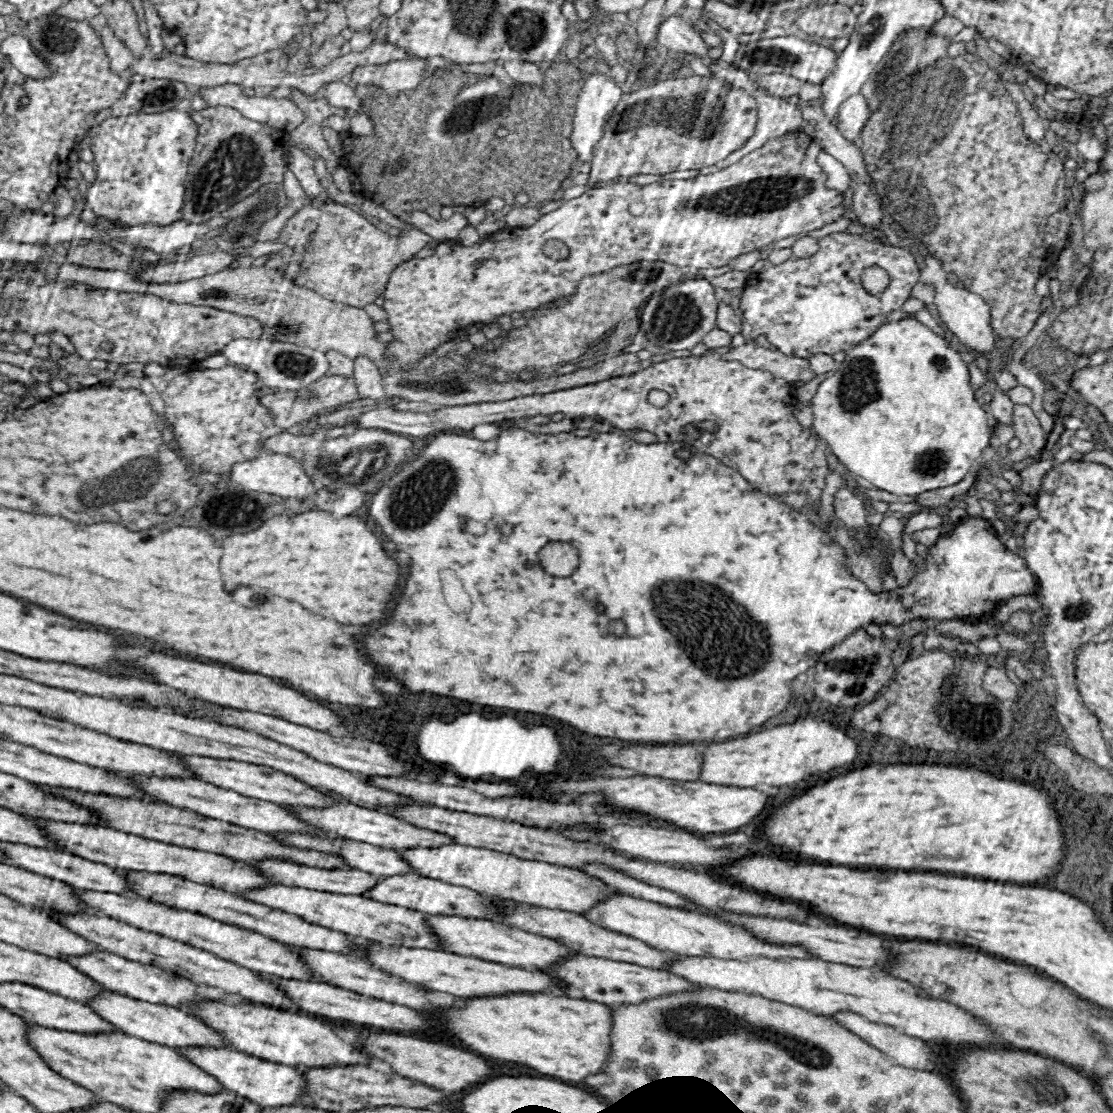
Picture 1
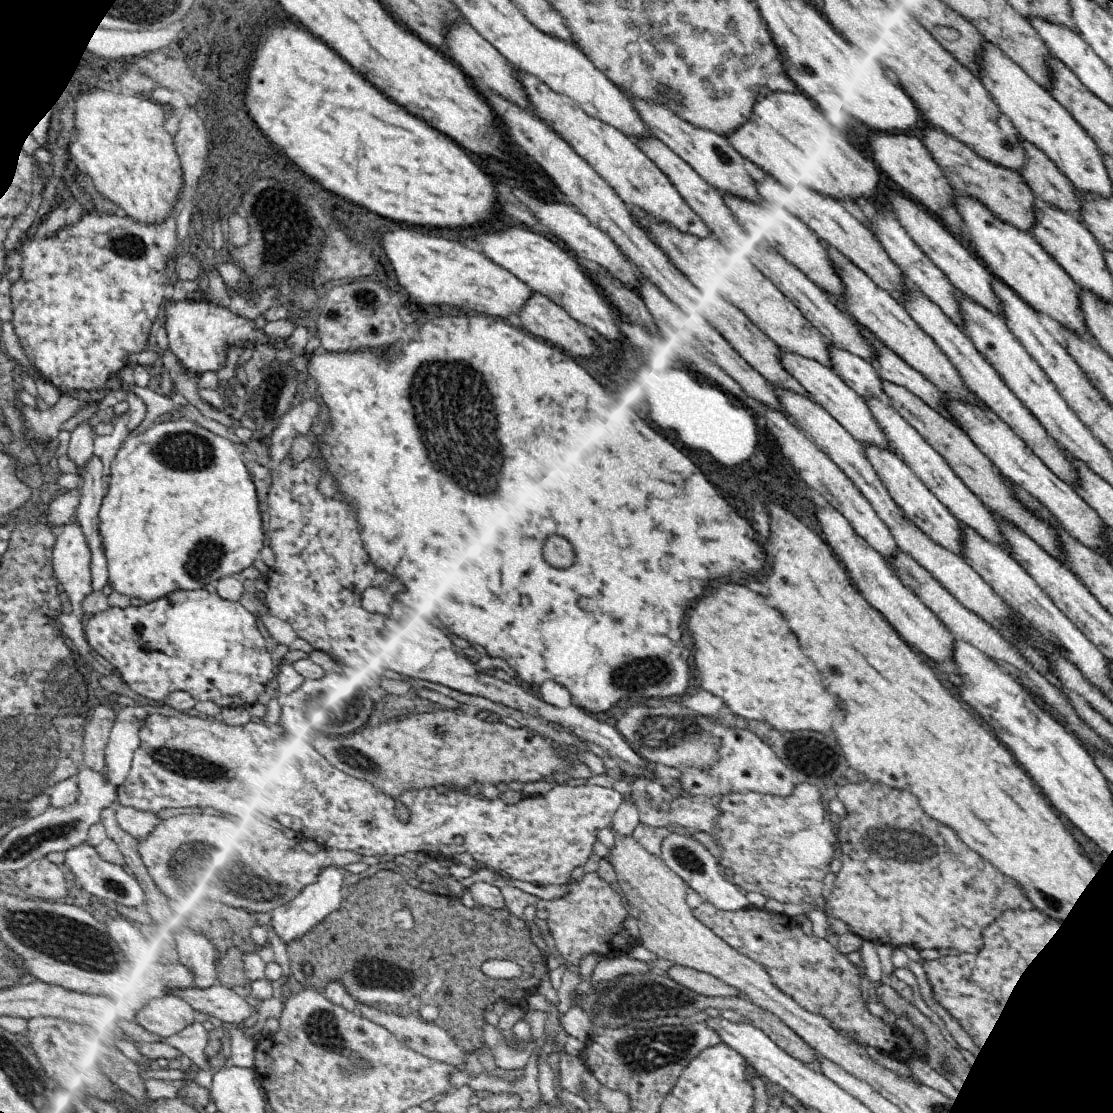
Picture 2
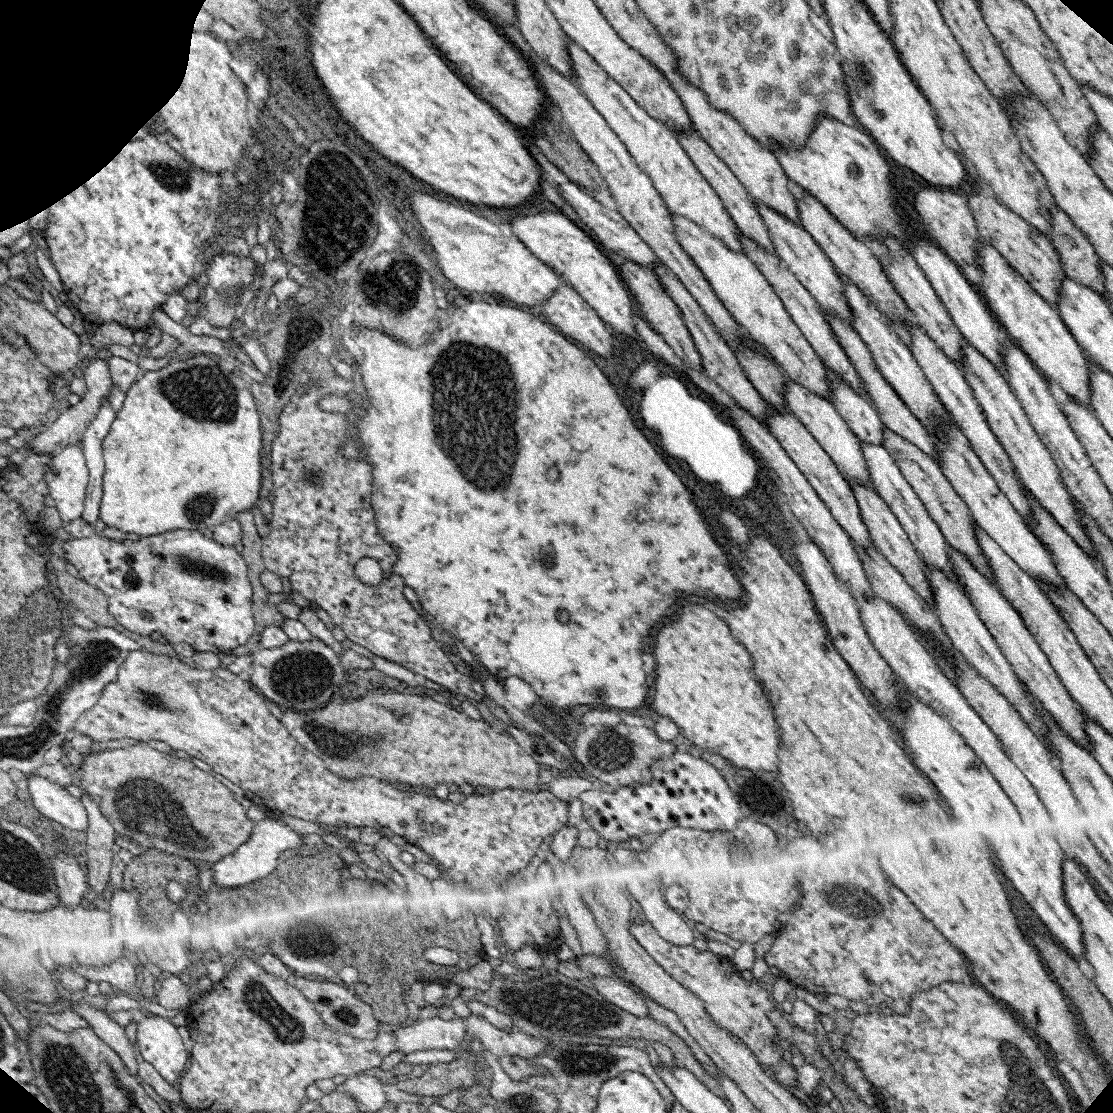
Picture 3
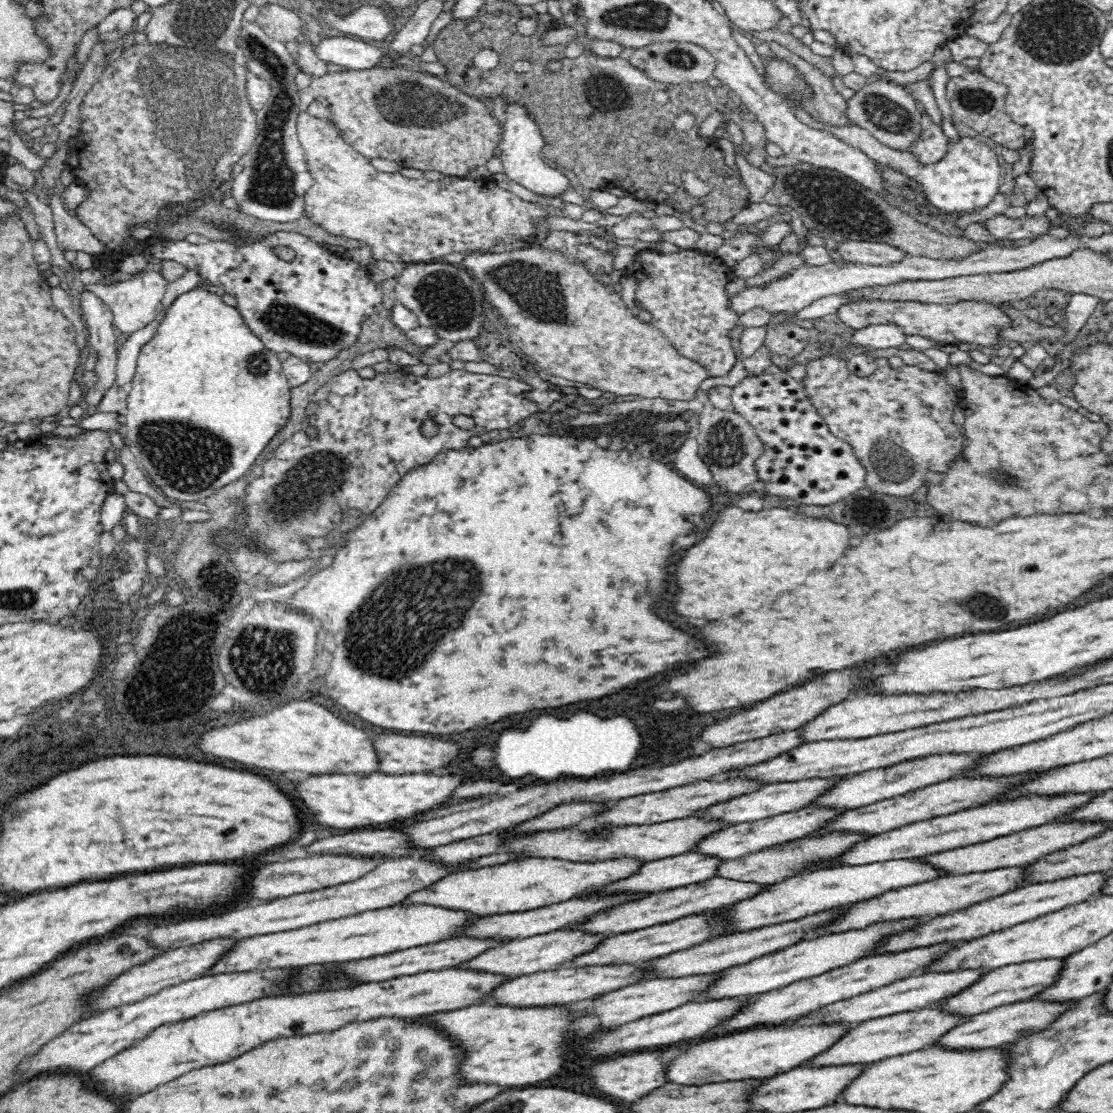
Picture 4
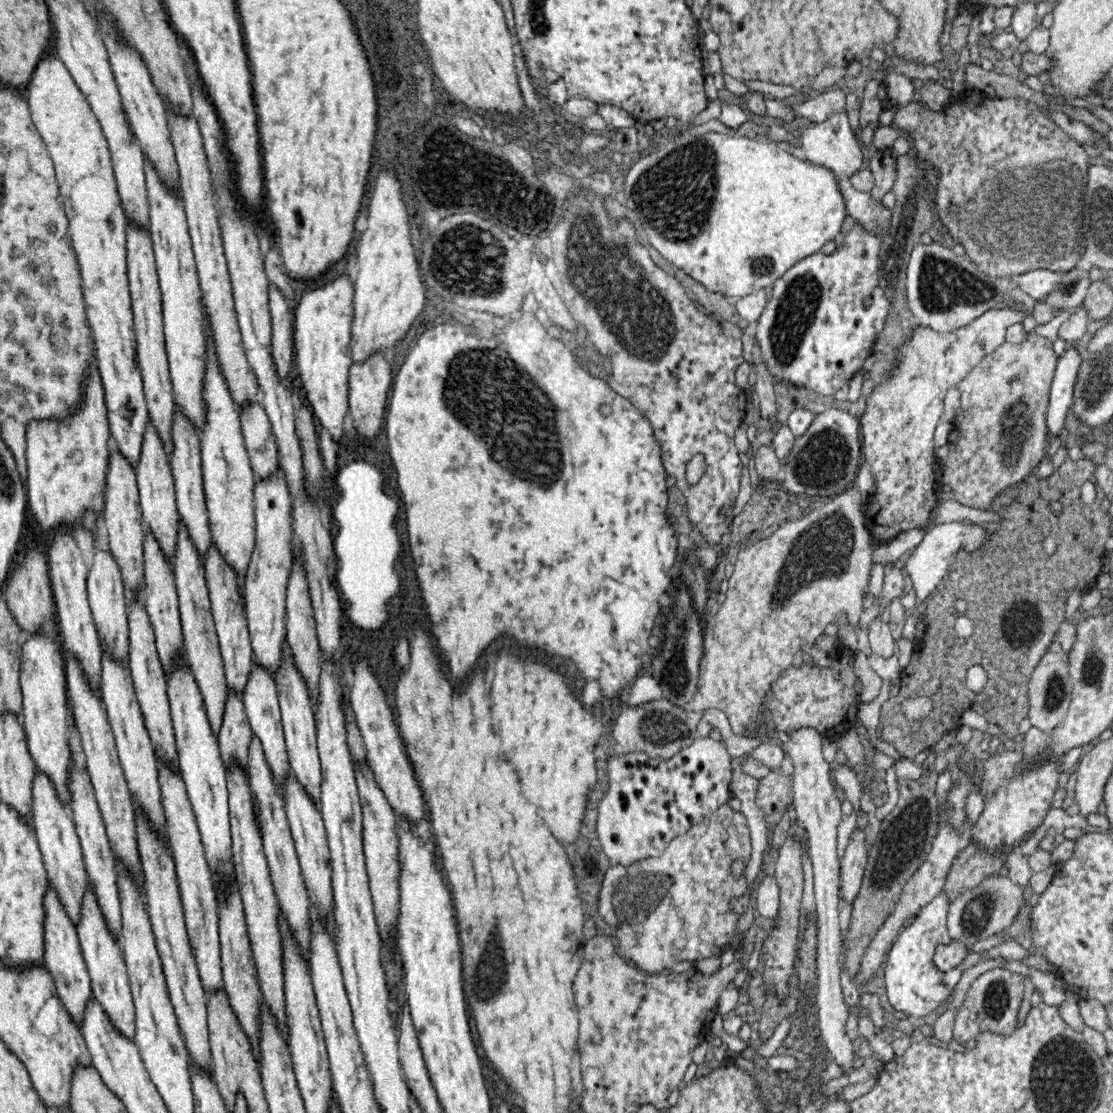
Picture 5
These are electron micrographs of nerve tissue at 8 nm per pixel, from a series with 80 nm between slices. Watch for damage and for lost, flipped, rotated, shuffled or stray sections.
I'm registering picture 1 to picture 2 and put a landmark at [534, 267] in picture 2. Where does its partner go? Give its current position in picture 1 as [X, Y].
[724, 799]

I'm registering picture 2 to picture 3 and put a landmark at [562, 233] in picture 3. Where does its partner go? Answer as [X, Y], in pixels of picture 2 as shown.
[514, 238]

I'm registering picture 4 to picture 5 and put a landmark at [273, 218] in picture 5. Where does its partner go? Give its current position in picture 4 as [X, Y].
[228, 852]

